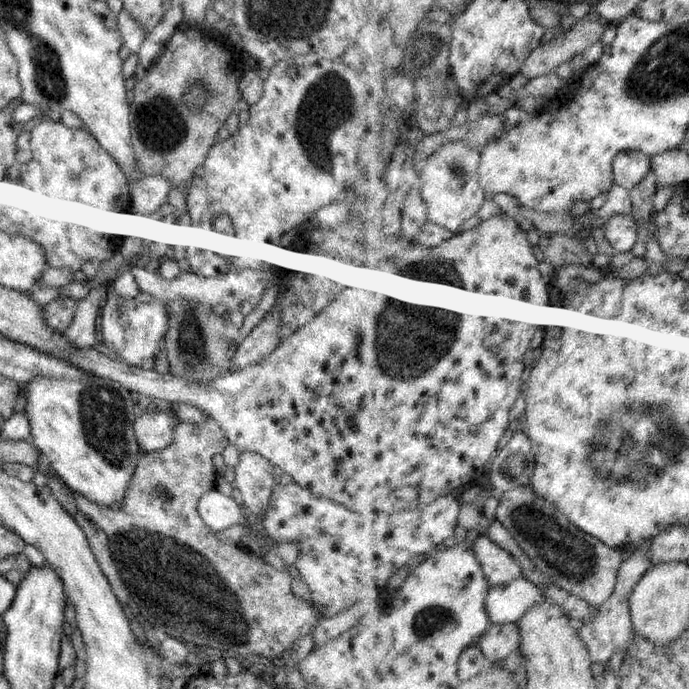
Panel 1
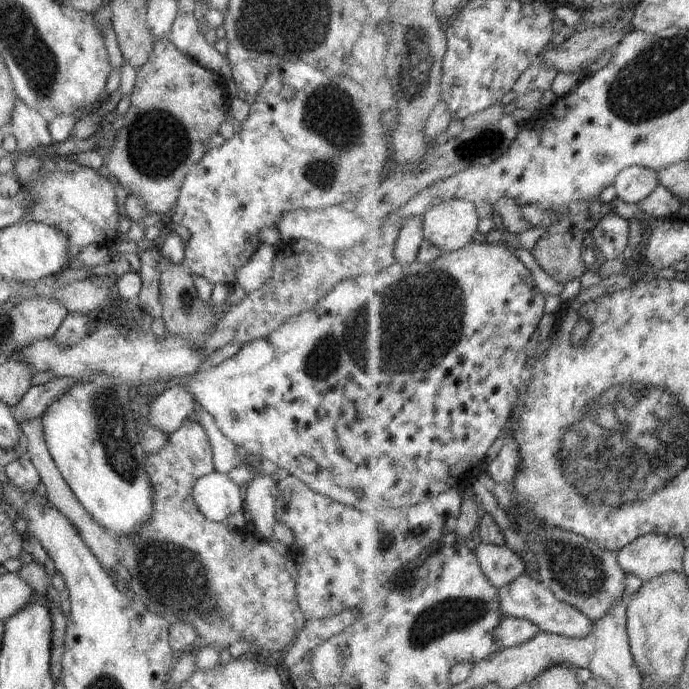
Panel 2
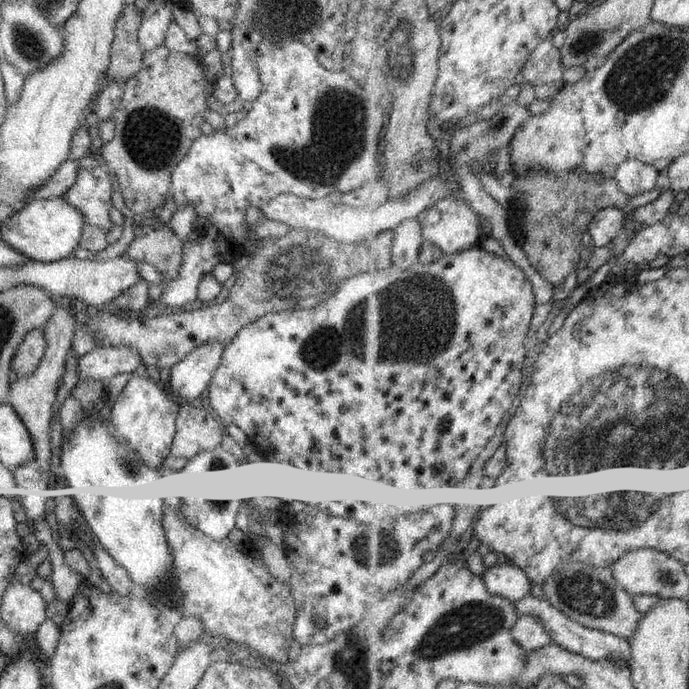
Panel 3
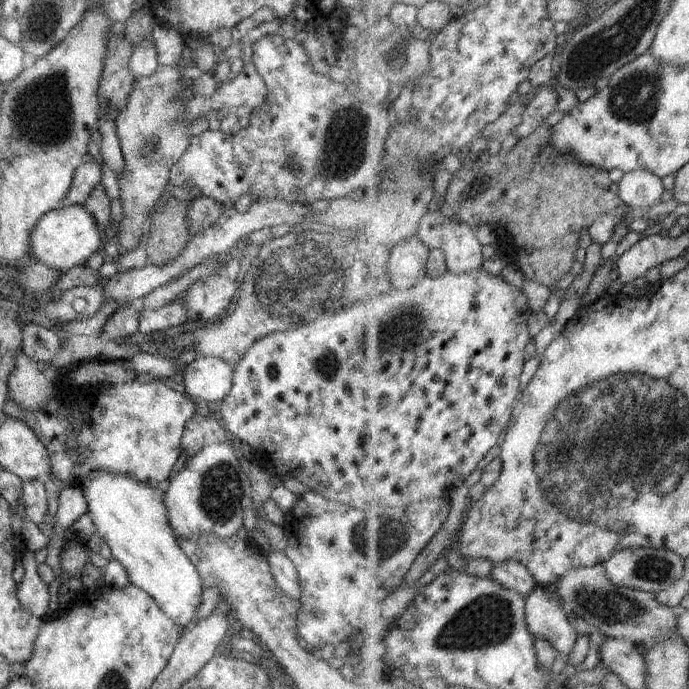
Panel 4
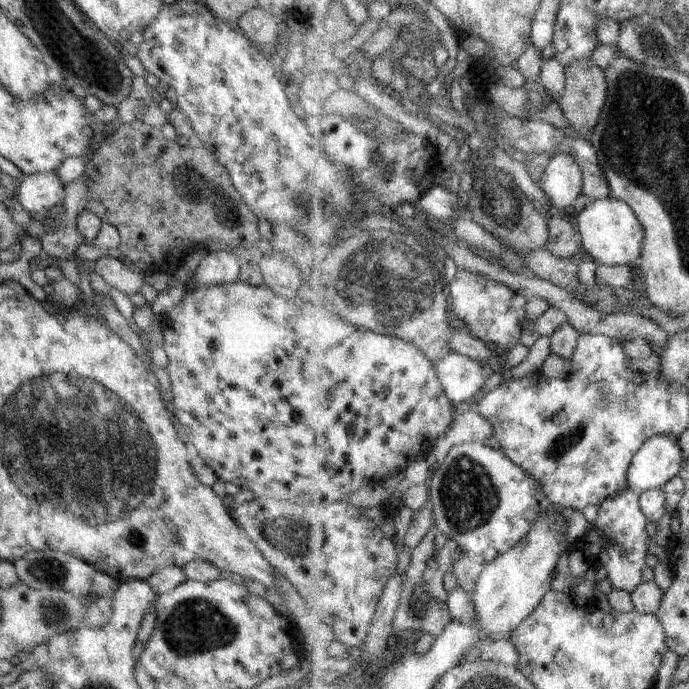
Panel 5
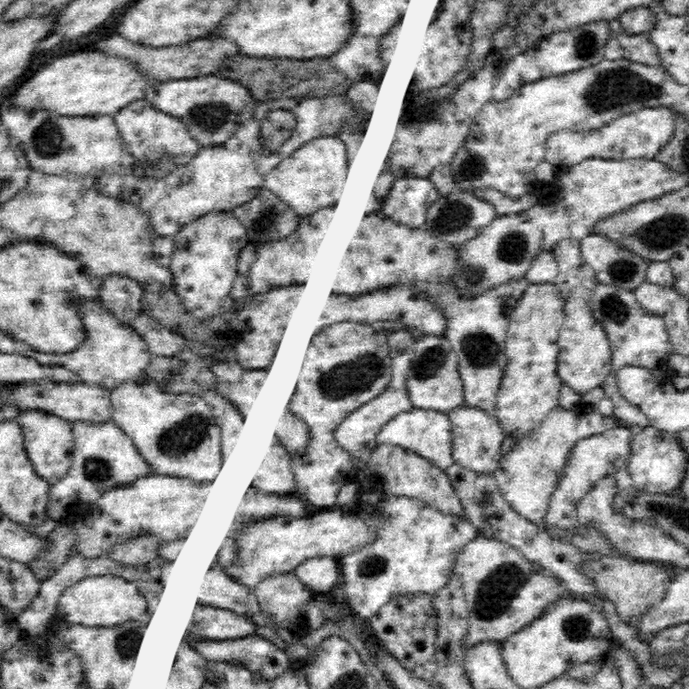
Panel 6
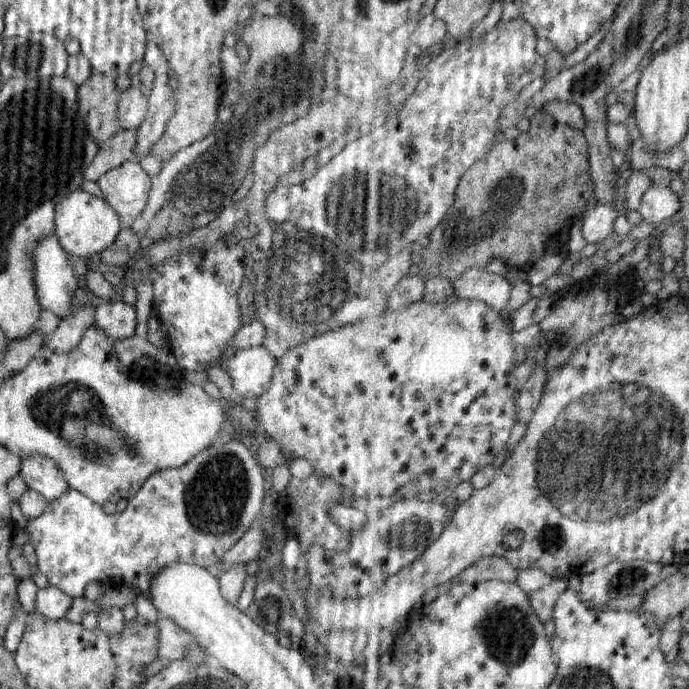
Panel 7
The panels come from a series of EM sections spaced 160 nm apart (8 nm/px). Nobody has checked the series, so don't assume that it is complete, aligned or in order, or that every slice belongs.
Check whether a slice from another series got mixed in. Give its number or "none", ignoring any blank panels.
6

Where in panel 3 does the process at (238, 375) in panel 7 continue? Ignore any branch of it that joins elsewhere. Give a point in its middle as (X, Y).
(187, 382)

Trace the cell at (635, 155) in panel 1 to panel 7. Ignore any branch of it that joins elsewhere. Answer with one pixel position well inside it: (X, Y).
(659, 205)

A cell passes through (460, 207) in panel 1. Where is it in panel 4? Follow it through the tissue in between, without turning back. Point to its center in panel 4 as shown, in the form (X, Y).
(459, 242)

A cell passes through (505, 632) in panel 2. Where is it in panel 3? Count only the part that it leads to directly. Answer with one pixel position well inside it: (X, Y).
(531, 634)

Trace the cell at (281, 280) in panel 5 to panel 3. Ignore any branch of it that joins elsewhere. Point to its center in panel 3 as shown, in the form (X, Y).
(408, 239)

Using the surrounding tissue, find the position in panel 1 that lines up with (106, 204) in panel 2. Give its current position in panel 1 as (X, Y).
(108, 195)

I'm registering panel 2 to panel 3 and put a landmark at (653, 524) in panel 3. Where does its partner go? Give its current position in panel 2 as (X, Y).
(652, 515)

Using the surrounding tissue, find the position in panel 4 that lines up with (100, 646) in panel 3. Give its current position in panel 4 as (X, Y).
(99, 636)

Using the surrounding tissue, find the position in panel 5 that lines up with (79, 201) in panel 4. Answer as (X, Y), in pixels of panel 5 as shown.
(609, 201)

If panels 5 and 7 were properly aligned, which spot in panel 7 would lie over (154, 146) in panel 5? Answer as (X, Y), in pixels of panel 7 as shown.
(534, 146)

